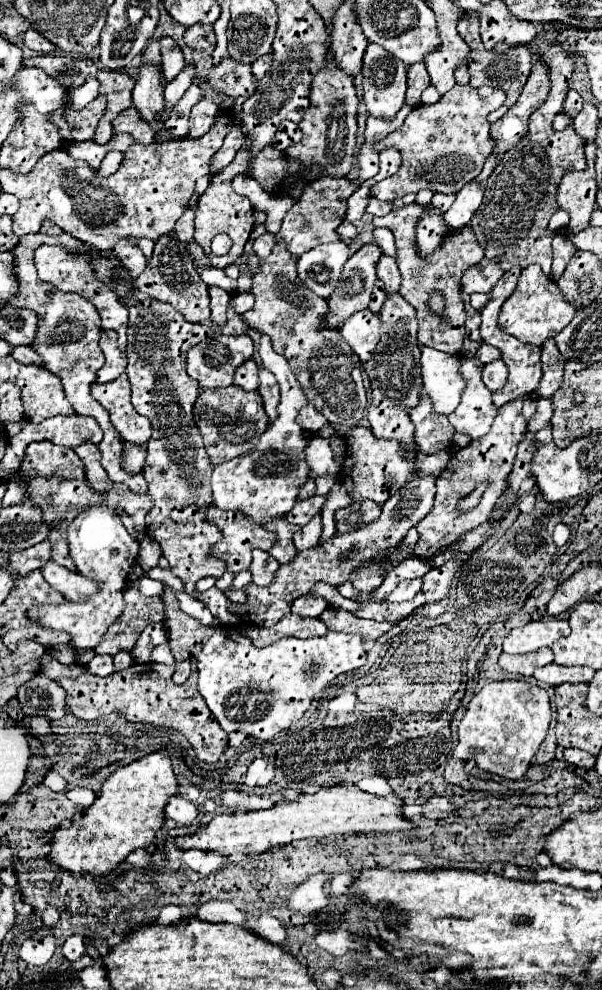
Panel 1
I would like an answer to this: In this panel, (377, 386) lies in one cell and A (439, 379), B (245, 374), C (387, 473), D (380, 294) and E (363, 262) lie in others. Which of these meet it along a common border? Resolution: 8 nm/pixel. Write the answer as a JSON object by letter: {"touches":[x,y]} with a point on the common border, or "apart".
{"A":{"touches":[420,369]},"B":"apart","C":{"touches":[392,440]},"D":{"touches":[386,291]},"E":{"touches":[376,266]}}

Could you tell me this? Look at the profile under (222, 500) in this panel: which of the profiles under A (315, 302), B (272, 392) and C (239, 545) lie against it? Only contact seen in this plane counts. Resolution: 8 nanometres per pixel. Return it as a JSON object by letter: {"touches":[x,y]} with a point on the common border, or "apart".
{"A":{"touches":[289,365]},"B":{"touches":[278,389]},"C":{"touches":[238,511]}}

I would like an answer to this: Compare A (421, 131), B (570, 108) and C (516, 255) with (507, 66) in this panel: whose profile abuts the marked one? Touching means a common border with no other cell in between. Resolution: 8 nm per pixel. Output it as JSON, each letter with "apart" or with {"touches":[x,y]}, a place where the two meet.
{"A":{"touches":[491,86]},"B":"apart","C":{"touches":[529,52]}}

